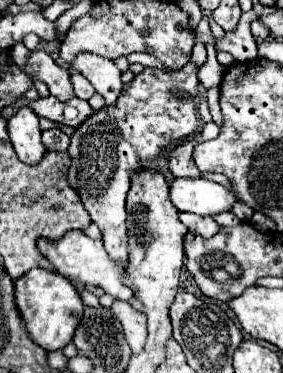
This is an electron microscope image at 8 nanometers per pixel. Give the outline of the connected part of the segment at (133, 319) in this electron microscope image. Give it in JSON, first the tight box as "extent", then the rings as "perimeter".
{"extent":[111,302,147,354],"perimeter":[[[115,302],[111,306],[111,310],[117,314],[117,320],[121,320],[125,340],[129,342],[133,354],[141,352],[145,346],[145,340],[147,340],[147,318],[145,318],[145,314],[137,312],[127,302]]]}

